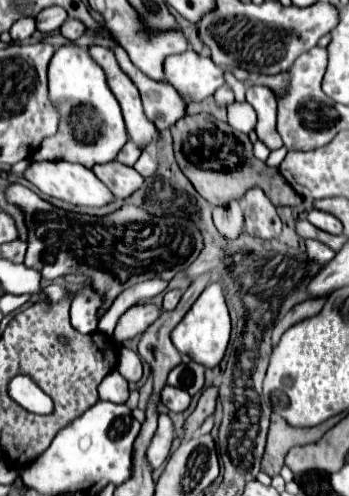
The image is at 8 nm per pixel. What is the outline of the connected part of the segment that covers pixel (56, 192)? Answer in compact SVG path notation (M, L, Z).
M28 157L28 167L22 175L26 181L36 185L42 193L68 201L72 205L100 207L114 199L114 195L108 191L108 187L100 185L96 175L90 169L86 169L84 165L76 165L76 163L68 163L68 161L34 161L32 157Z

